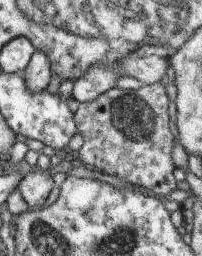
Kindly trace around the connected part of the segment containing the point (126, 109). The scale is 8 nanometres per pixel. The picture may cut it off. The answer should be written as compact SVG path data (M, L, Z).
M156 82L142 85L138 90L122 90L113 87L100 94L95 100L80 103L74 112L74 124L84 142L72 155L76 156L85 168L87 166L98 168L102 173L114 175L128 185L150 192L153 197L166 197L176 189L177 184L172 175L175 167L170 160L170 152L176 140L168 130L168 121L170 121L168 102L164 86Z

